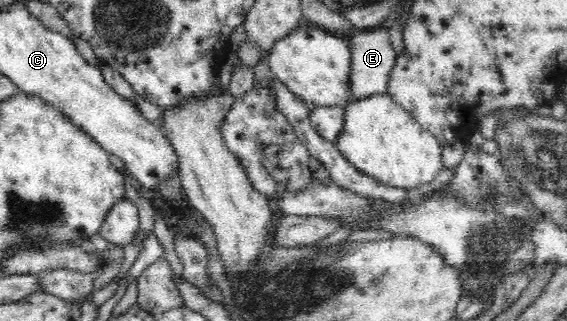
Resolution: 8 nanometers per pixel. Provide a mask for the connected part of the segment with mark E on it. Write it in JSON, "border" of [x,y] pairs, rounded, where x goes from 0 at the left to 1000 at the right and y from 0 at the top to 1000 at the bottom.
{"border":[[[688,72],[681,78],[644,93],[638,103],[616,118],[621,174],[617,206],[617,318],[614,324],[661,293],[677,293],[684,280],[688,227],[698,206],[700,168],[688,134]]]}

